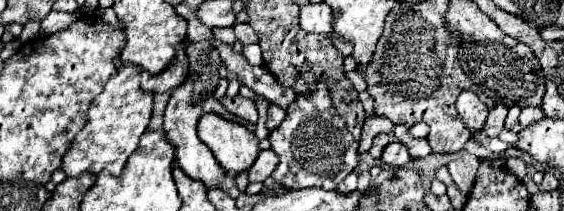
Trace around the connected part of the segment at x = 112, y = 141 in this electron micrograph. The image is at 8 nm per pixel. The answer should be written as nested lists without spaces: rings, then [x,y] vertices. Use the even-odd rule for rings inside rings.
[[[124,66],[106,84],[106,88],[92,100],[88,110],[88,122],[78,130],[62,156],[62,170],[66,176],[78,176],[82,172],[100,174],[108,170],[118,176],[126,164],[126,158],[138,148],[138,140],[144,134],[152,114],[152,94],[140,90],[140,68]]]

